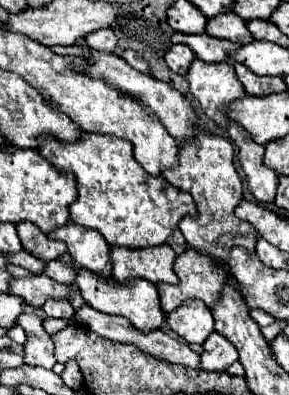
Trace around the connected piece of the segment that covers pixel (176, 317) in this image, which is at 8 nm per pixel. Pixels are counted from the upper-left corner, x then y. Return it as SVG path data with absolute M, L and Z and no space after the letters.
M188 301L166 315L168 327L188 343L204 343L214 331L210 309L200 301Z

